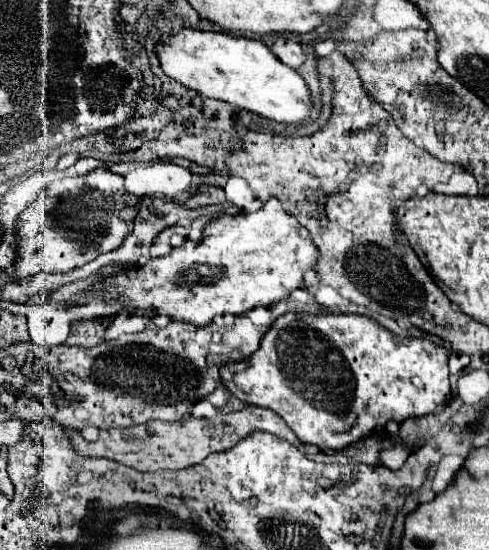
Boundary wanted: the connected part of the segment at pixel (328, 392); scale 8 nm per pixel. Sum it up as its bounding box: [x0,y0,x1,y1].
[220,312,450,450]

